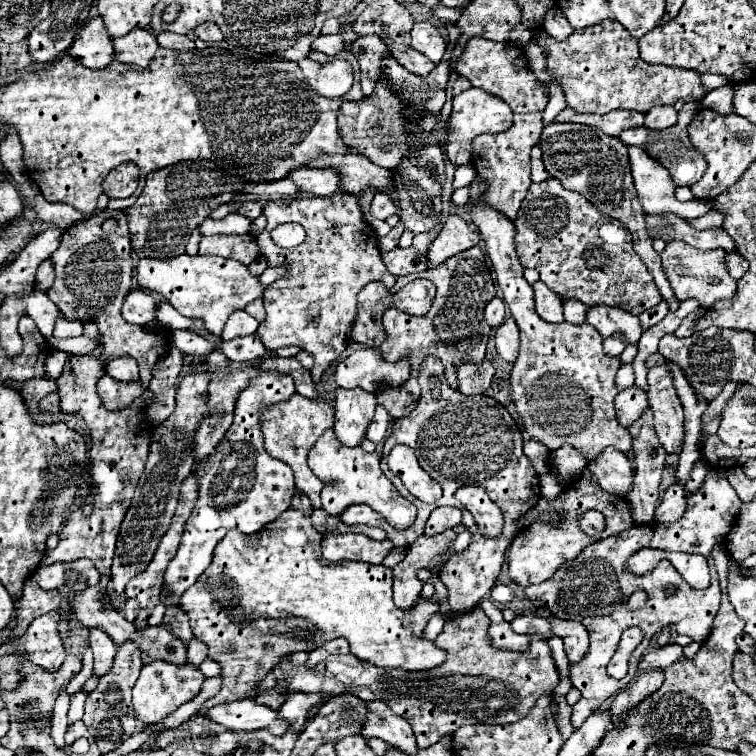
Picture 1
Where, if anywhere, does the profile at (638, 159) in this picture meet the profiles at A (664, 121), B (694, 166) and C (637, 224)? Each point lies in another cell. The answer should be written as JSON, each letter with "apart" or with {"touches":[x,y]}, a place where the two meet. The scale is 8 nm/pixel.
{"A":"apart","B":{"touches":[657,161]},"C":{"touches":[634,183]}}

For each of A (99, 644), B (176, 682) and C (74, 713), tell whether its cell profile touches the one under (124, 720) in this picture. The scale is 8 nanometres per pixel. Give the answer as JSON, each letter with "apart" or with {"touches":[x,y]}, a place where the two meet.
{"A":{"touches":[111,663]},"B":{"touches":[131,695]},"C":{"touches":[84,707]}}

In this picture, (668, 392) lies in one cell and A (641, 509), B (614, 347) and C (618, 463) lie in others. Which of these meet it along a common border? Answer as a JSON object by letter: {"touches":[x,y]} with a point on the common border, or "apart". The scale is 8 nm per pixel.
{"A":{"touches":[654,431]},"B":"apart","C":"apart"}

